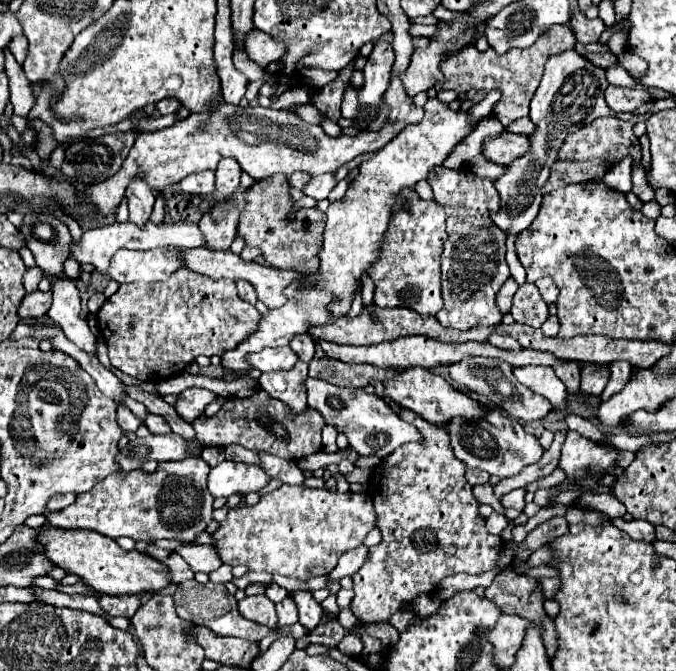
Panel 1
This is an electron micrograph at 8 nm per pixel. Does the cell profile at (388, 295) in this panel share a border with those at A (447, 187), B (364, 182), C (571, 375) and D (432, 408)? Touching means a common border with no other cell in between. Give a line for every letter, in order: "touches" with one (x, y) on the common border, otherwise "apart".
A: touches (441, 255)
B: touches (383, 240)
C: apart
D: apart

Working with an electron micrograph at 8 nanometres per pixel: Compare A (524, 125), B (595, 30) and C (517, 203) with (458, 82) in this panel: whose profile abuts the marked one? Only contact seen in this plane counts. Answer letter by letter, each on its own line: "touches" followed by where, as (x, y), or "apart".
A: touches (516, 119)
B: touches (572, 33)
C: touches (542, 75)

